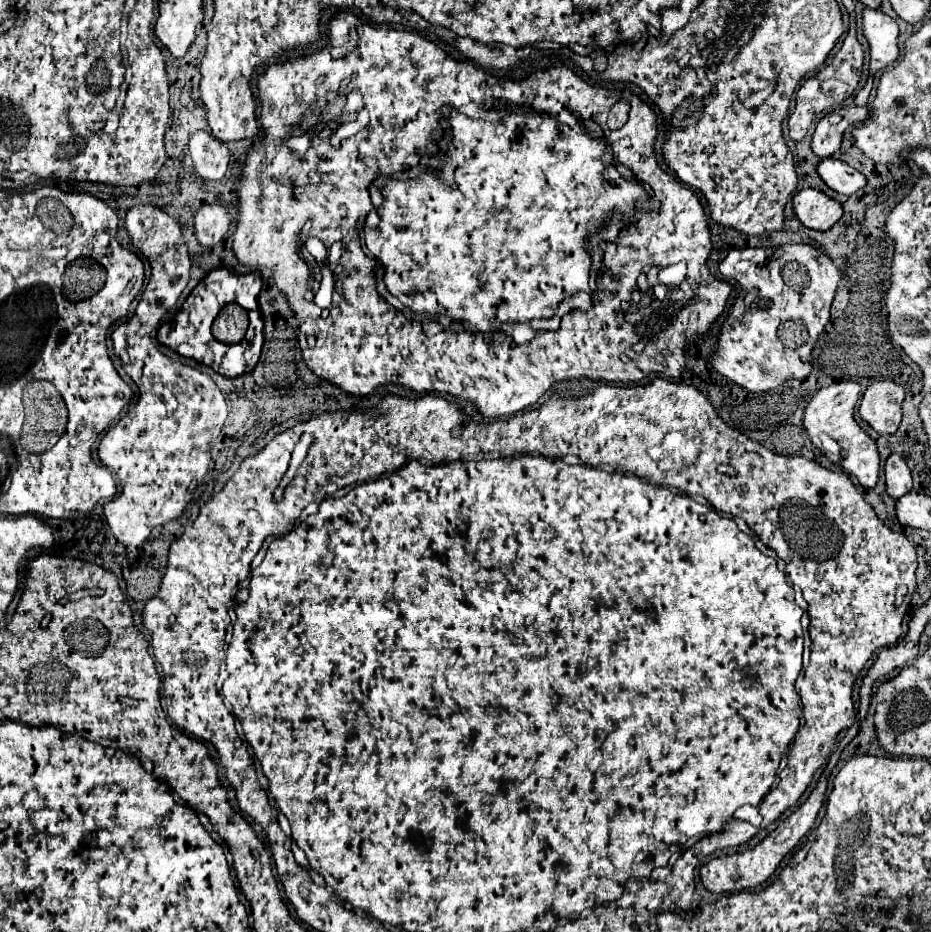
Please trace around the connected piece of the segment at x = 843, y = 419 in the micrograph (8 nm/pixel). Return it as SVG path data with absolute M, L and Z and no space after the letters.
M854 381L846 383L834 383L830 387L820 389L808 403L804 411L804 427L812 439L812 443L818 445L818 435L828 433L836 443L842 447L842 469L858 479L862 487L874 487L878 483L878 473L880 473L880 457L876 443L868 437L868 433L856 423L854 419L854 405L860 399L860 385Z

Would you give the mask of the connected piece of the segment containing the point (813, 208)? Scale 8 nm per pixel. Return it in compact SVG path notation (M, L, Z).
M818 189L798 191L792 203L800 223L816 231L828 231L842 217L842 205Z

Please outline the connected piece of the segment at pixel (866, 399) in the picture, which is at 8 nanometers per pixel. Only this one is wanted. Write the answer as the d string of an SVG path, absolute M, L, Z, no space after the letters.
M874 381L860 403L860 417L878 433L894 433L900 425L904 389L892 381Z

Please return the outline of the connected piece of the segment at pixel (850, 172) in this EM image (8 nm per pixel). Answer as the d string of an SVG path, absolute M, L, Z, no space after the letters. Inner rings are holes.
M834 157L822 159L822 163L818 165L818 175L832 191L840 195L854 195L856 191L864 189L868 183L860 171Z

